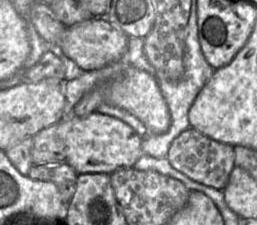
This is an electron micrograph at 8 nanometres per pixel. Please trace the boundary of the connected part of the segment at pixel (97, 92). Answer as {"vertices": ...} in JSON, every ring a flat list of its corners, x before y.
{"vertices":[[128,67,123,73,94,87,85,93,74,106,72,115,83,118,96,111,101,104,124,109,137,117,153,135,166,133,171,125,171,115,167,103,161,93,158,81,150,73,134,67]]}

